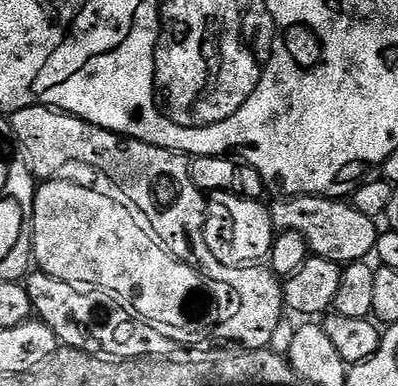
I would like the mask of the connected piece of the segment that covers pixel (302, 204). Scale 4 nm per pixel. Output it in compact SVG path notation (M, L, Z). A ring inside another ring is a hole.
M282 197L269 208L275 230L298 232L313 256L349 263L367 260L377 250L379 222L368 215L360 215L349 200L337 197Z

